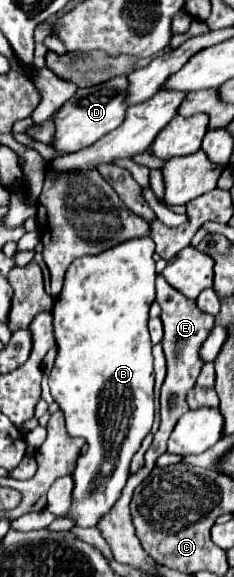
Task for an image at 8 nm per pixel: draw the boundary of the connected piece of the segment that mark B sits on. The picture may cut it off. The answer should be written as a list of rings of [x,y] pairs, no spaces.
[[[135,238],[135,240],[123,242],[123,244],[115,246],[115,248],[109,248],[103,254],[77,258],[69,266],[69,270],[65,274],[63,290],[61,290],[59,298],[55,300],[55,306],[53,306],[53,338],[55,338],[55,344],[57,344],[57,358],[55,358],[55,366],[53,366],[51,374],[49,374],[51,396],[59,404],[61,412],[65,414],[67,432],[85,438],[87,440],[87,446],[89,446],[87,454],[79,456],[79,460],[77,460],[77,468],[73,472],[73,482],[75,482],[73,502],[71,502],[69,512],[65,514],[65,518],[71,518],[75,522],[75,526],[81,526],[81,528],[93,528],[93,526],[97,526],[99,520],[101,520],[101,516],[105,516],[105,512],[109,512],[109,508],[113,508],[113,504],[121,498],[121,490],[125,488],[125,482],[129,478],[129,462],[131,462],[133,454],[141,448],[141,442],[149,434],[151,424],[153,424],[153,344],[151,338],[149,338],[149,328],[147,328],[149,306],[155,300],[155,278],[157,278],[153,252],[155,252],[155,244],[153,244],[151,238]]]

